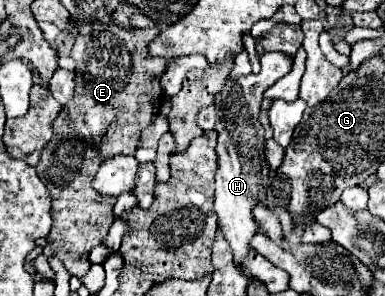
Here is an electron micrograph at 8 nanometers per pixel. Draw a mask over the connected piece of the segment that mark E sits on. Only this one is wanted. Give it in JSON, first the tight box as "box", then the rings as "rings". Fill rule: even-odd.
{"box":[36,19,166,275],"rings":[[[108,19],[108,23],[92,23],[90,31],[84,31],[84,27],[78,29],[72,47],[72,59],[78,63],[74,97],[66,107],[62,107],[58,119],[54,121],[54,135],[36,165],[38,177],[48,187],[52,199],[52,229],[46,237],[44,255],[56,255],[70,275],[86,275],[90,269],[88,253],[102,243],[114,223],[112,207],[116,197],[96,193],[90,179],[96,175],[96,169],[106,157],[134,153],[142,129],[150,124],[152,115],[160,111],[160,77],[166,71],[166,59],[158,59],[148,53],[148,43],[158,35],[158,25],[126,31],[112,19]],[[113,56],[120,56],[116,64]],[[146,103],[148,113],[140,112],[140,107]]]}

